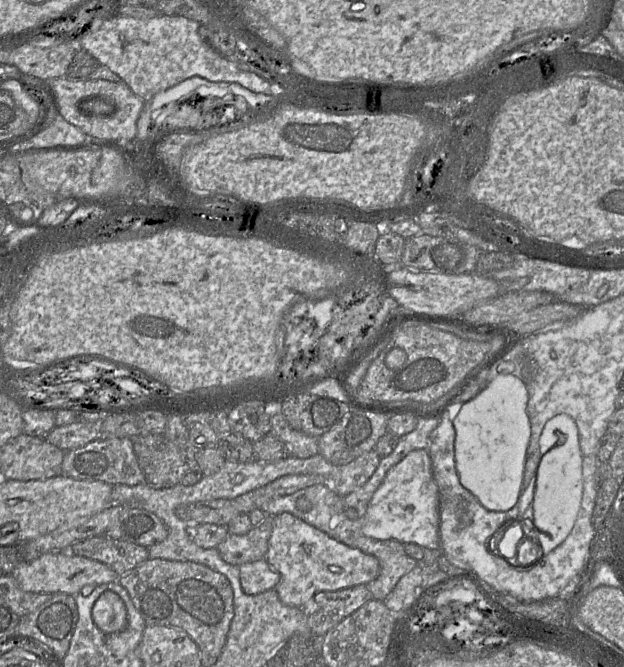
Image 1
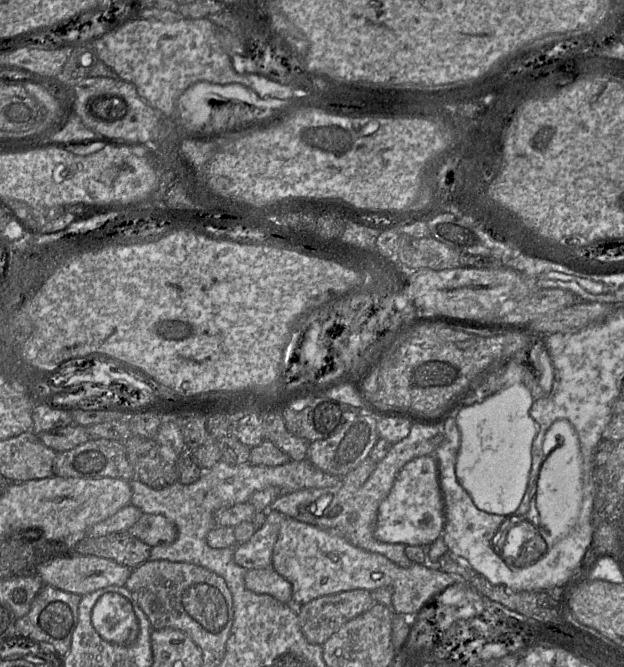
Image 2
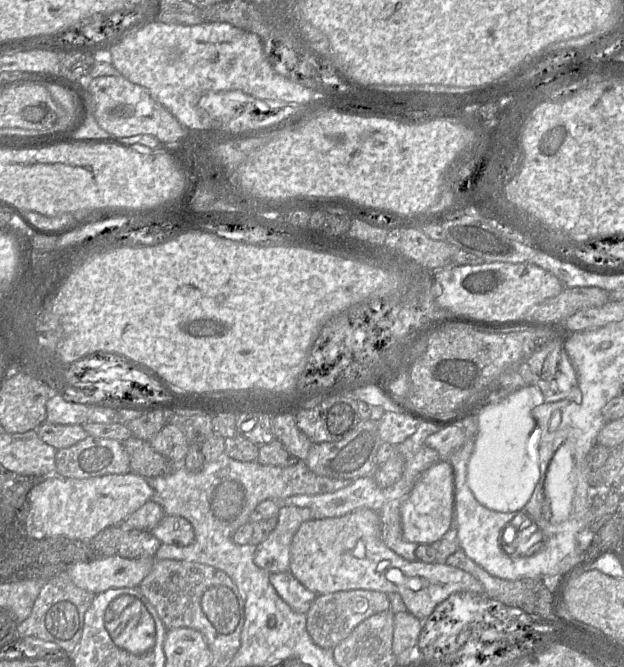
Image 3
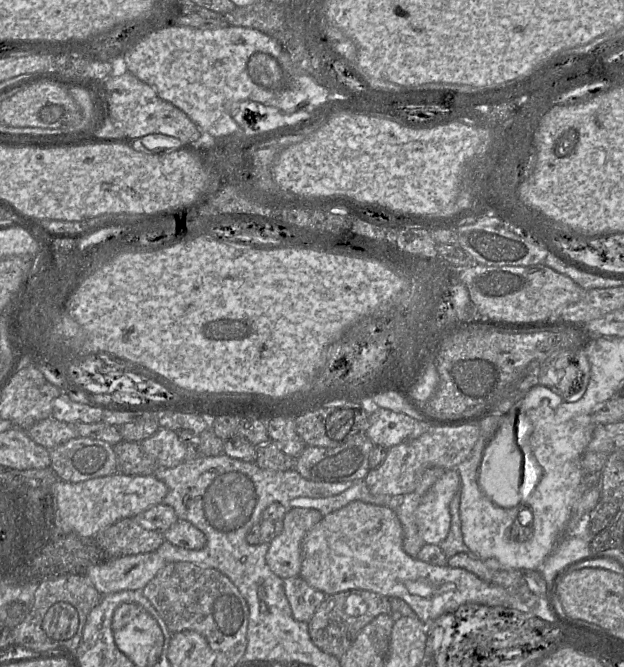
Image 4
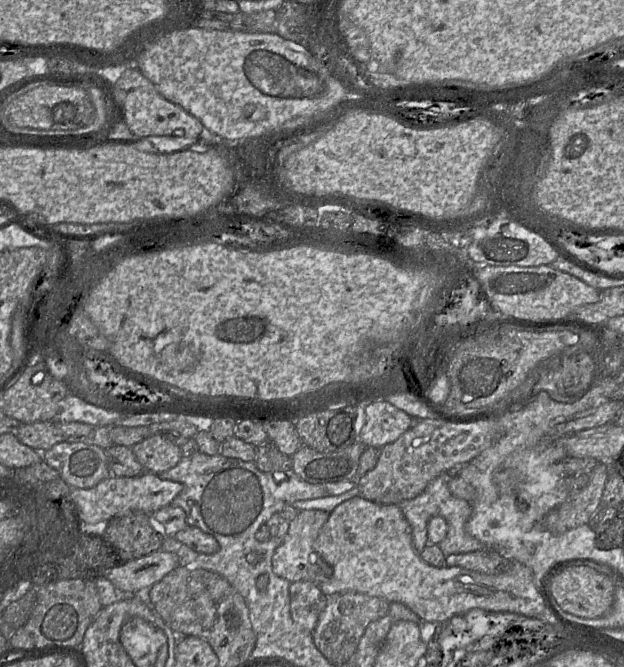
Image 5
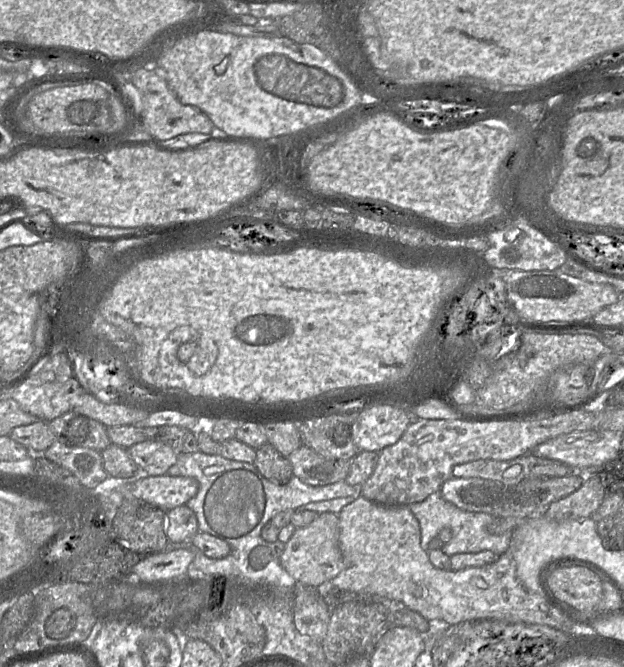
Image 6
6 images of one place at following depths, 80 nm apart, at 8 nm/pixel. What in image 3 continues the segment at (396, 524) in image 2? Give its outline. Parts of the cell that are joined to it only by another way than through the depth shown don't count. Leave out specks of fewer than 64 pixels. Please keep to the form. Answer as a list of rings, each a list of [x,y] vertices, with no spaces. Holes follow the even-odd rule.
[[[448,460],[423,472],[400,507],[403,538],[416,544],[436,544],[453,521],[454,491],[454,471]]]

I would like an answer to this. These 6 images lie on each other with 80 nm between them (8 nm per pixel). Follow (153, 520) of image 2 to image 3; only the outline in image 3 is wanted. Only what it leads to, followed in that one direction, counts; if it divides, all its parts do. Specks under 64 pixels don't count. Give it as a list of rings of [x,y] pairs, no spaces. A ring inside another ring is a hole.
[[[166,515],[150,531],[162,544],[184,547],[195,538],[192,524],[183,517]]]

